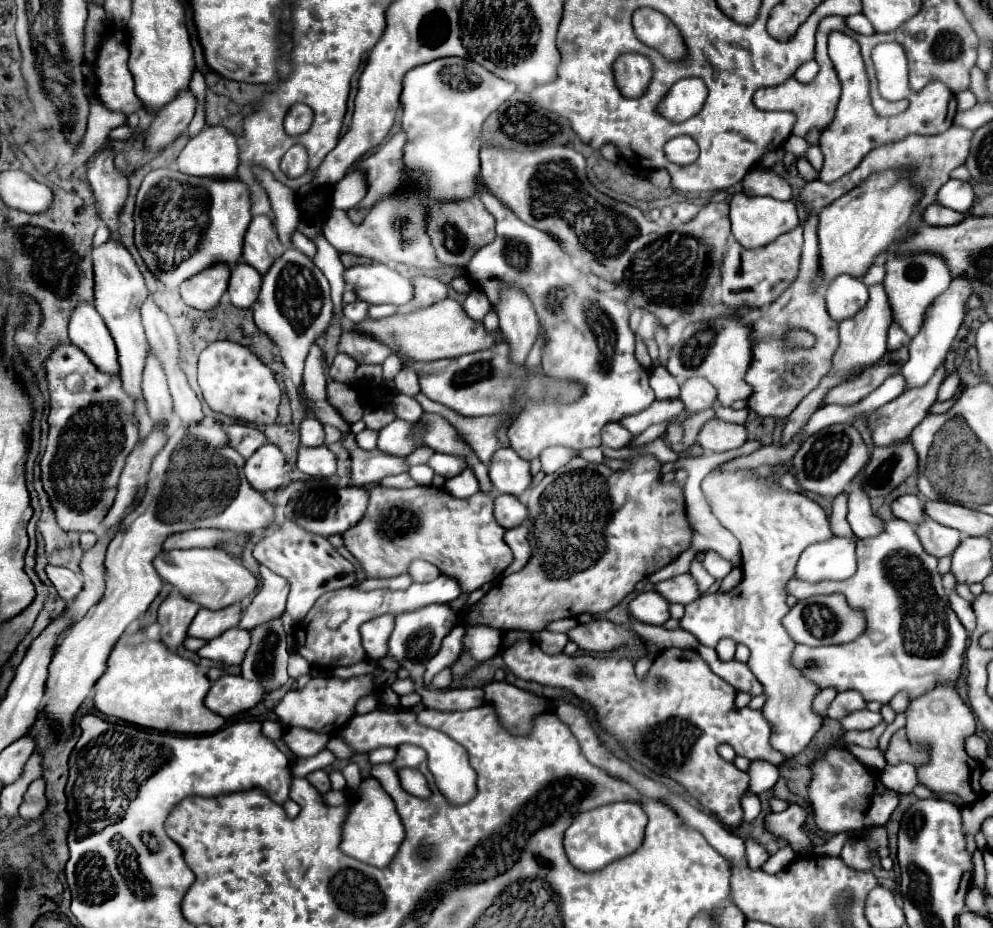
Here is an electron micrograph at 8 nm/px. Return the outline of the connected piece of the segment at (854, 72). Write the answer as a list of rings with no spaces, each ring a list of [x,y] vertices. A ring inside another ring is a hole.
[[[830,32],[828,52],[842,82],[842,96],[838,102],[834,124],[820,136],[820,148],[824,154],[824,166],[820,170],[820,178],[824,182],[834,182],[840,176],[852,172],[872,148],[878,148],[886,142],[902,140],[908,134],[938,134],[950,128],[952,118],[956,114],[956,98],[944,84],[928,84],[922,92],[916,92],[908,110],[902,112],[900,116],[878,118],[870,106],[868,76],[854,38],[842,32]]]

